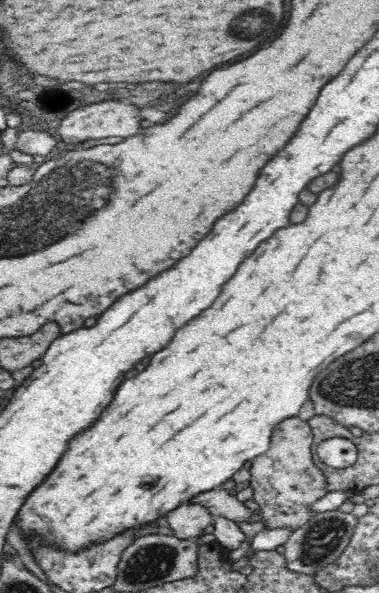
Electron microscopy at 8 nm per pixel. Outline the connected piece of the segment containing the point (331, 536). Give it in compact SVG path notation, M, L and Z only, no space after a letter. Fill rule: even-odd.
M337 509L316 513L303 526L289 535L289 540L284 545L285 552L282 554L287 561L287 568L291 572L314 577L321 568L333 564L337 560L337 556L350 544L357 519L351 513L341 512Z

